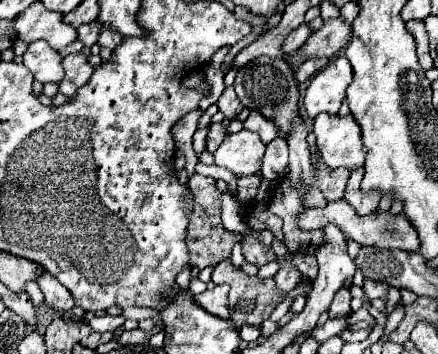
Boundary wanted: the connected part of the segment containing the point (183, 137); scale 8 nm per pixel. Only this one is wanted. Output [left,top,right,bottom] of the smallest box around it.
[173,110,203,178]

